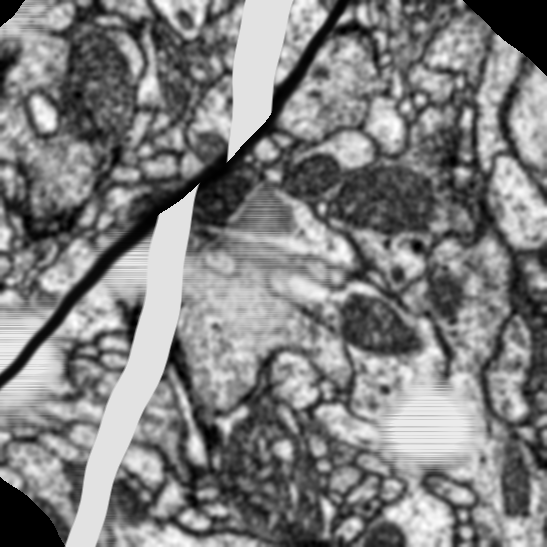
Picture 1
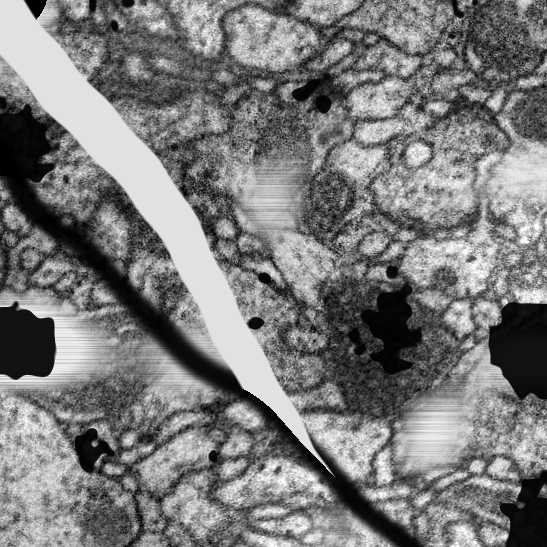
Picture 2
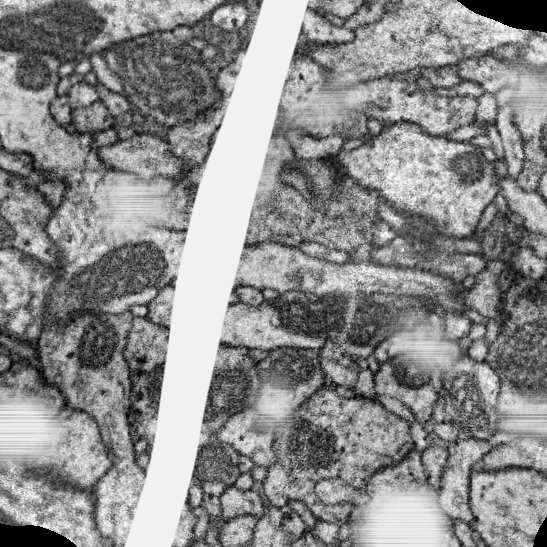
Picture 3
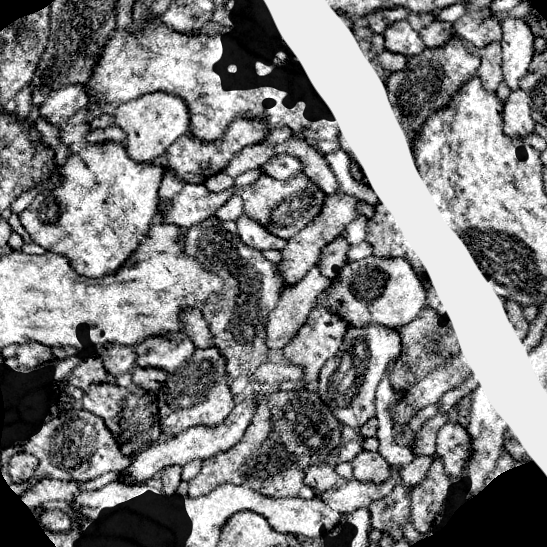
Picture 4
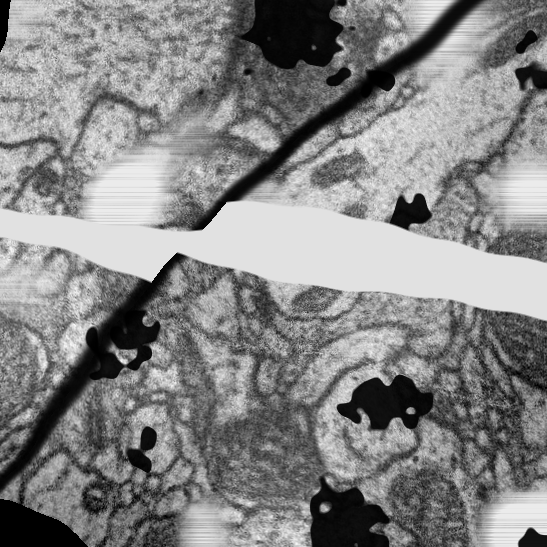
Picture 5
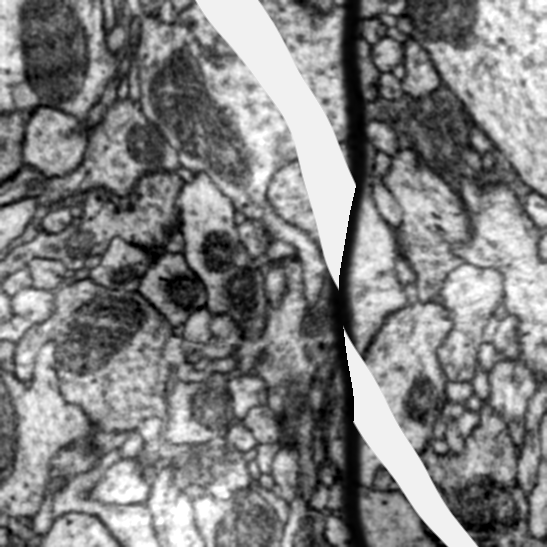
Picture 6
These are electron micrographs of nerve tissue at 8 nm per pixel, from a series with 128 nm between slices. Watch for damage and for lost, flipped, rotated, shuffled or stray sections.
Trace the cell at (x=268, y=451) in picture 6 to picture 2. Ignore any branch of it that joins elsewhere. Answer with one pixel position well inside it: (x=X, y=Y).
(x=457, y=317)

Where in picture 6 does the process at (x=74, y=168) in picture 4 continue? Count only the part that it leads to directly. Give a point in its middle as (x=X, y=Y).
(x=397, y=378)

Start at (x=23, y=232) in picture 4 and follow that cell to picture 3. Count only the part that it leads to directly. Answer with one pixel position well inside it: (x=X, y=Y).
(x=389, y=100)

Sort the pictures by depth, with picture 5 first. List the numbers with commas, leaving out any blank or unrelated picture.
5, 2, 1, 3, 6, 4

